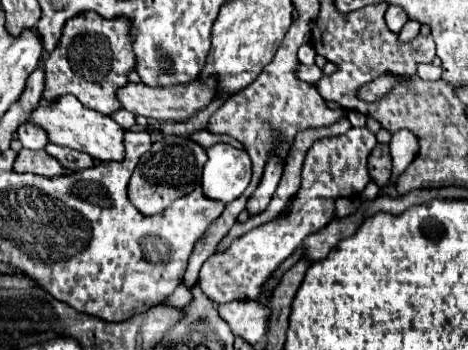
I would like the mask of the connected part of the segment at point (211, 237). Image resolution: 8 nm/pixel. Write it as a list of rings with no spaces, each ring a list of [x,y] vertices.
[[[245,190],[242,197],[238,197],[236,201],[228,203],[226,209],[224,209],[224,213],[222,213],[222,215],[206,229],[206,233],[196,241],[194,251],[192,251],[192,255],[190,255],[190,261],[188,261],[186,275],[184,275],[184,285],[186,285],[188,289],[192,289],[192,285],[198,283],[198,271],[200,271],[202,263],[216,251],[220,239],[222,239],[224,235],[228,235],[228,231],[230,231],[232,225],[236,223],[238,213],[244,209],[246,197],[248,199],[250,195],[252,195],[252,193],[248,193],[248,191]]]

